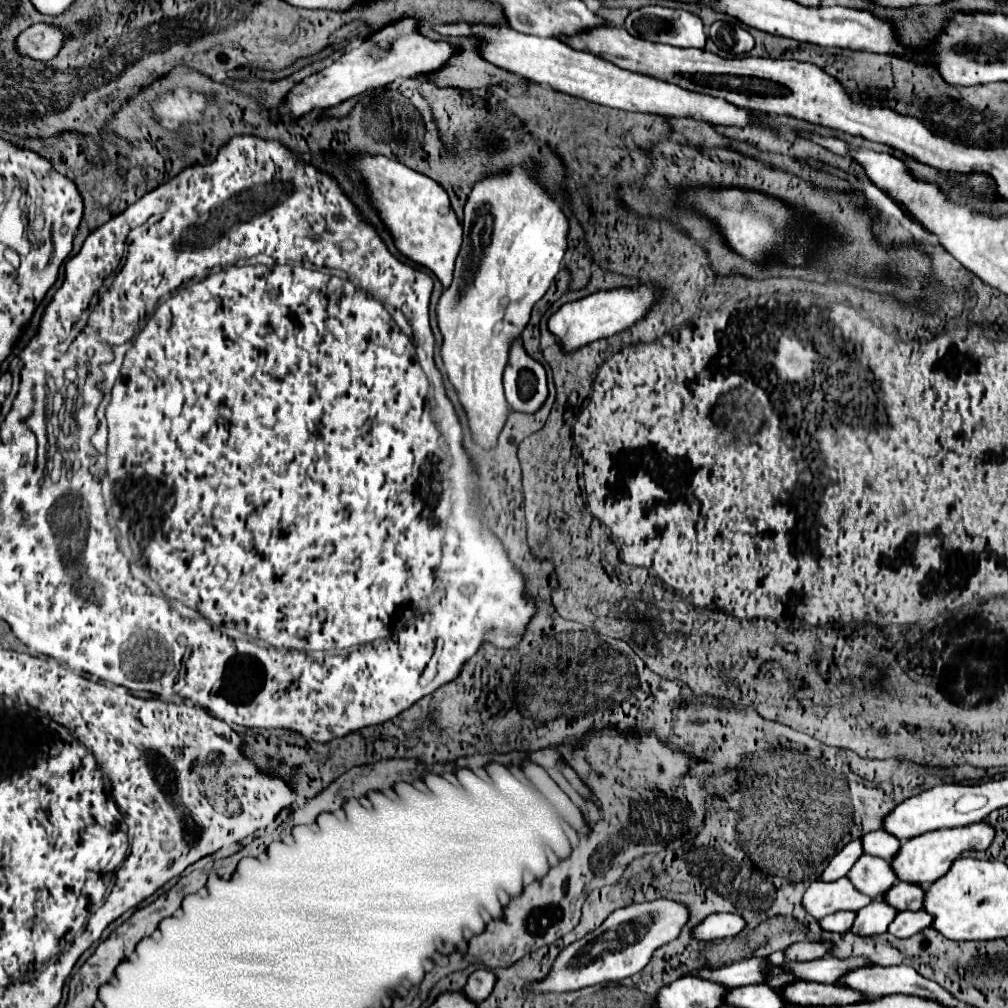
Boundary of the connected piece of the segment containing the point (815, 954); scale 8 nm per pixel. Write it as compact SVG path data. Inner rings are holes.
M832 941L822 943L794 943L786 949L786 959L790 961L814 961L826 957L832 951Z

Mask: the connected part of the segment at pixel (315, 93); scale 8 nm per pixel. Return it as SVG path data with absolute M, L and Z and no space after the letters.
M414 19L388 25L378 33L374 33L372 37L368 37L366 41L362 41L360 45L352 47L330 67L294 85L292 91L286 95L284 105L278 107L270 117L274 117L274 121L290 121L290 119L300 119L314 109L324 111L324 109L336 107L346 99L352 99L368 89L384 87L396 79L420 77L420 75L432 73L440 69L454 53L456 53L456 47L452 47L448 41L430 41L418 35Z

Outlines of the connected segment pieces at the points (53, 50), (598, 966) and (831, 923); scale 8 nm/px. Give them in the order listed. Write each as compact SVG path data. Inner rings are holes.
M38 23L38 25L24 29L16 37L16 51L22 57L30 57L36 61L48 61L56 57L58 49L62 47L62 41L64 41L64 35L60 29Z
M656 899L650 903L638 903L638 905L616 909L608 915L608 919L598 929L588 933L584 939L572 943L558 955L546 981L530 985L528 989L540 993L576 991L590 985L632 977L648 965L652 953L658 947L668 945L680 935L688 919L690 919L688 905L672 899Z
M838 911L838 913L832 913L824 919L820 919L820 925L824 931L838 931L838 933L846 933L852 929L852 923L854 923L854 917L856 913L854 911Z

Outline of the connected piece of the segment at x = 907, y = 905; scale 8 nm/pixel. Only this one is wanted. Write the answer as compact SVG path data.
M898 881L884 897L886 901L896 907L898 911L904 911L904 909L910 909L910 911L920 911L922 909L922 903L924 903L924 887L920 885L914 885L914 883L904 883L904 881Z

